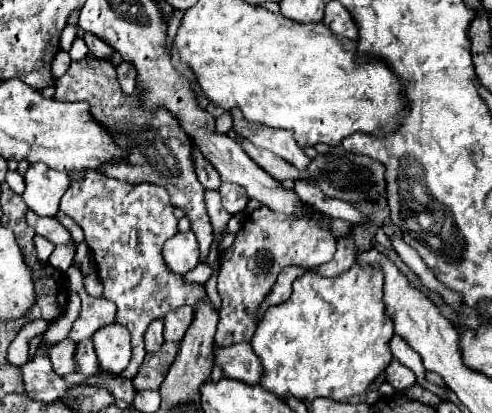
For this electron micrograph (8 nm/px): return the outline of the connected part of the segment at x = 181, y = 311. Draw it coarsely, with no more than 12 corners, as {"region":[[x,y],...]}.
{"region":[[181,306],[169,312],[165,342],[179,342],[193,320],[193,308]]}

